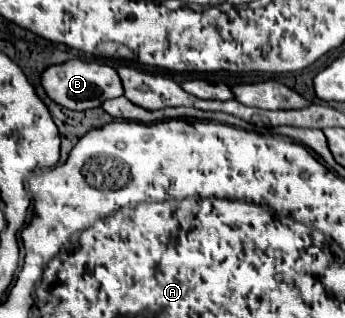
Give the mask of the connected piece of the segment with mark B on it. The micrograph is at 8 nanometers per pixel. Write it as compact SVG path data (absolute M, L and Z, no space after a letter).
M69 60L65 64L57 64L57 66L49 66L43 74L41 74L41 84L47 92L47 96L51 100L55 100L57 104L71 108L71 110L89 110L89 108L97 108L101 106L105 100L109 98L117 98L123 96L123 84L121 78L117 74L117 70L113 70L107 64L97 64L97 62L81 62L81 60Z

